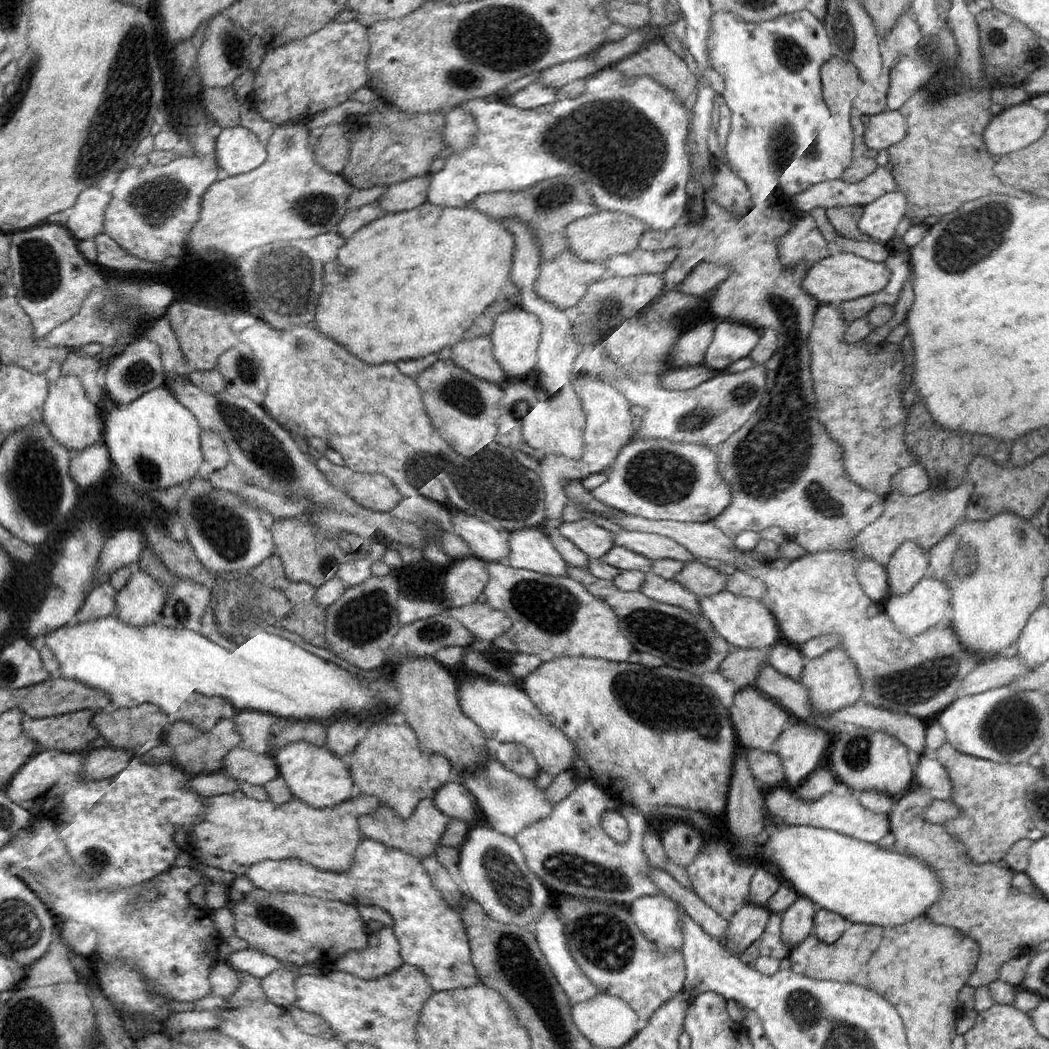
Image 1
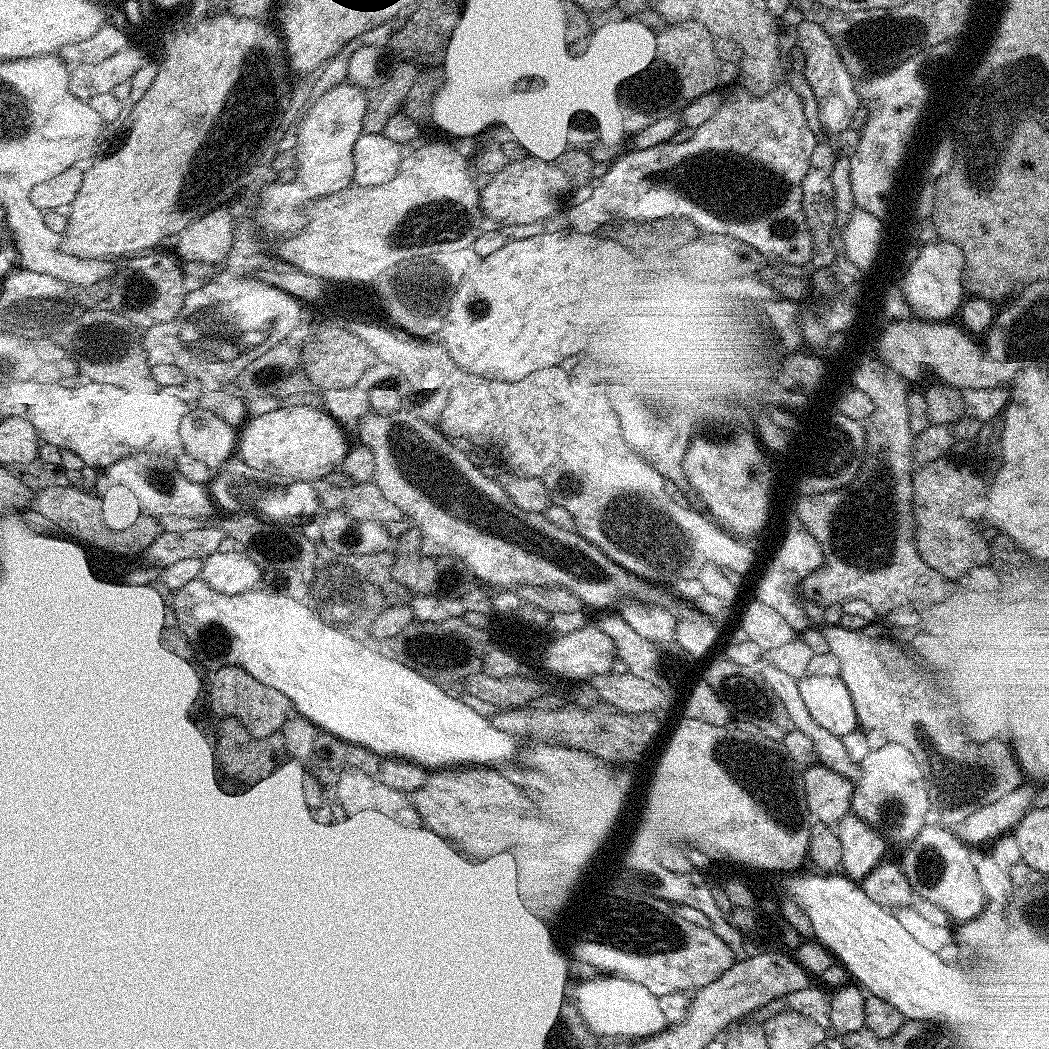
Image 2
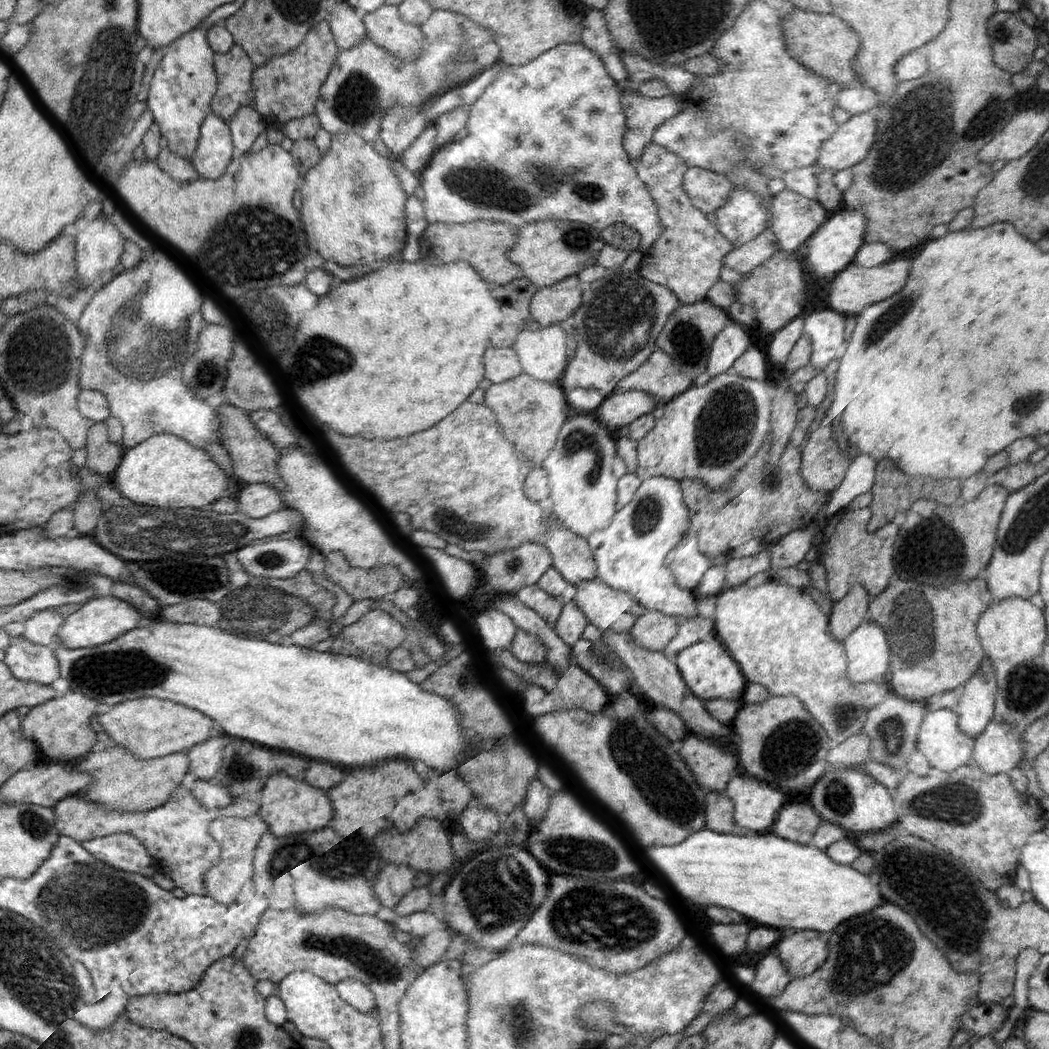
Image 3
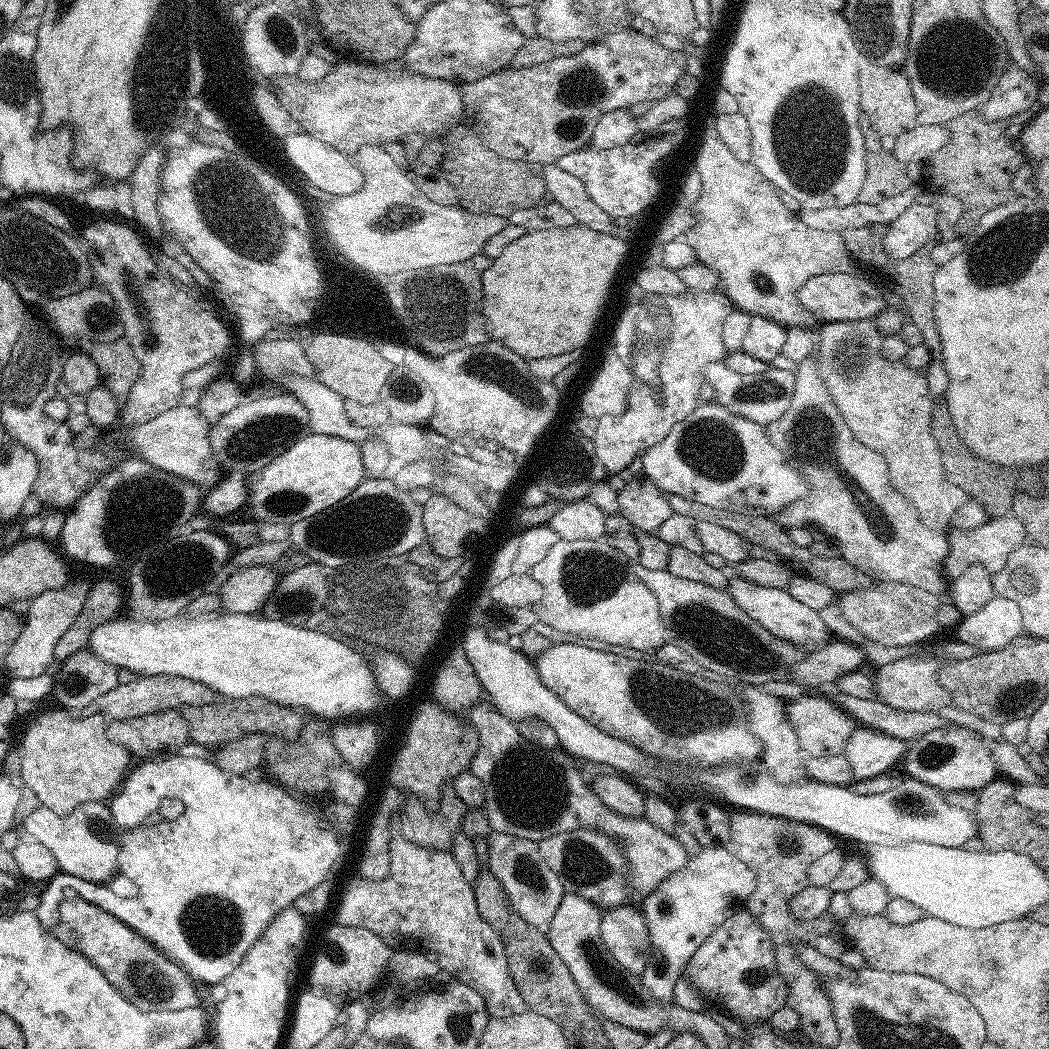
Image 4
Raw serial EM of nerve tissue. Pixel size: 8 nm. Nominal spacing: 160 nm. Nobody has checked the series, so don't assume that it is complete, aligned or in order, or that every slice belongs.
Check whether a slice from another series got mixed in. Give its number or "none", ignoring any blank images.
none

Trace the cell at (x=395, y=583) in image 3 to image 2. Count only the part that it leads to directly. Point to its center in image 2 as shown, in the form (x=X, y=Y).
(x=445, y=578)

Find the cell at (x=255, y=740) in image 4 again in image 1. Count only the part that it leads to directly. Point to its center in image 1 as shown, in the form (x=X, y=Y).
(x=103, y=764)

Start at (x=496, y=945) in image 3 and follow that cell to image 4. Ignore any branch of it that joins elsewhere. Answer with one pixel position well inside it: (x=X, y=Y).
(x=535, y=892)

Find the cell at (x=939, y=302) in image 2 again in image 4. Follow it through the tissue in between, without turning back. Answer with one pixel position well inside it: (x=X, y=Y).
(x=917, y=226)

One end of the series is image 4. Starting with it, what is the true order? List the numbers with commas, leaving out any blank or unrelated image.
4, 1, 2, 3

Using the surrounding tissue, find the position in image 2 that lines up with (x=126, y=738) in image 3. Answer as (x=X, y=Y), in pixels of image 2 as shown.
(x=227, y=721)

